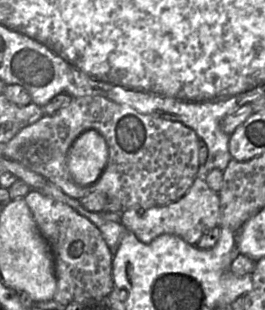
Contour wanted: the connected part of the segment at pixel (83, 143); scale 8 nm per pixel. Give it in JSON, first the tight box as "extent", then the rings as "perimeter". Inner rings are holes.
{"extent":[67,131,108,186],"perimeter":[[[98,131],[83,132],[68,152],[67,167],[71,178],[81,186],[94,183],[104,171],[108,156],[108,145]]]}

